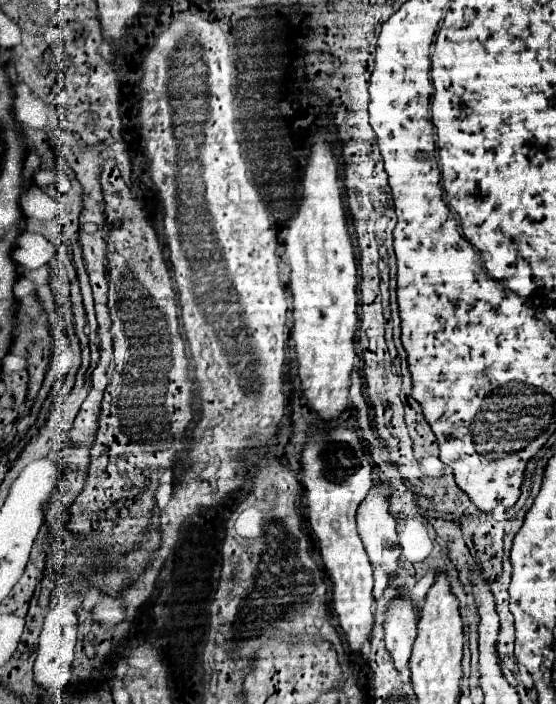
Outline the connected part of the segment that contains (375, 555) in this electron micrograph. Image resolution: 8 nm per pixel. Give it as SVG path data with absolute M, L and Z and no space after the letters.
M378 483L360 505L358 531L366 547L368 559L374 567L380 567L388 577L398 575L400 547L396 535L396 521L388 511L386 485Z

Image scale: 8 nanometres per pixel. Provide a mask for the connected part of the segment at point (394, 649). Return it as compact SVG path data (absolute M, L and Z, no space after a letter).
M406 597L392 599L386 615L386 647L394 661L394 667L400 673L408 671L408 657L416 639L416 621L414 621L412 601Z

